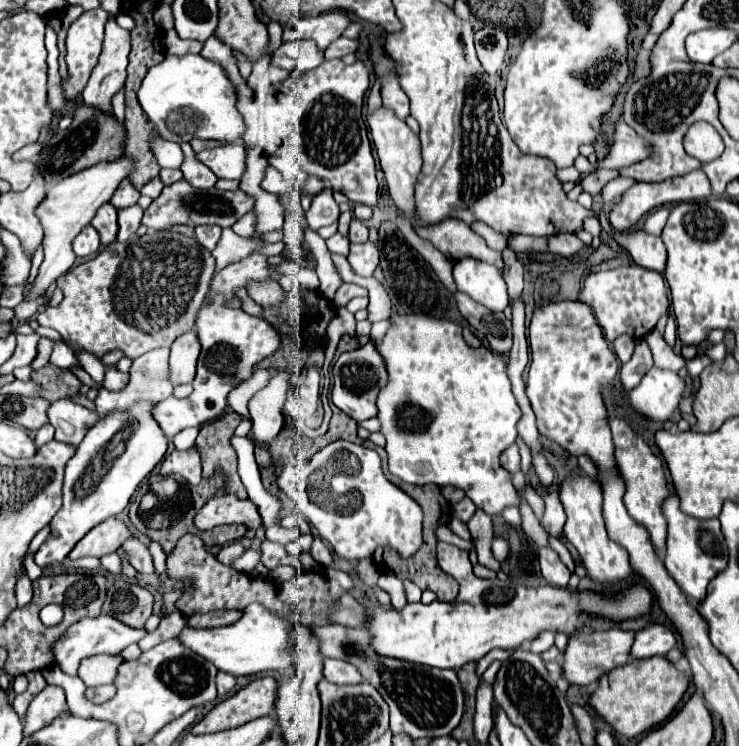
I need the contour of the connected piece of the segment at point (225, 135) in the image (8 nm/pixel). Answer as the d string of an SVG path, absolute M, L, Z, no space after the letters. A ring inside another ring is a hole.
M188 53L182 57L166 55L162 63L146 73L138 91L138 101L166 141L184 143L198 137L204 141L212 139L224 145L234 145L246 133L246 121L236 107L238 93L234 83L222 65L204 59L200 53Z

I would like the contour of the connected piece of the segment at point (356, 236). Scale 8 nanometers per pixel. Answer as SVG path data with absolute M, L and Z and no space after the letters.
M352 219L352 223L350 223L350 239L352 239L352 243L364 243L368 239L368 227L362 221Z

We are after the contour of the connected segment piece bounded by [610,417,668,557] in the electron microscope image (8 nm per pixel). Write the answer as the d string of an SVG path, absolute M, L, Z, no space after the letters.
M614 417L610 419L610 431L612 431L612 439L614 439L614 461L616 461L616 469L620 473L620 477L626 483L626 495L624 495L624 505L628 509L628 515L638 521L642 527L646 527L646 531L650 533L652 543L660 549L660 557L664 557L664 549L666 549L666 519L660 513L662 501L668 497L668 483L666 483L666 475L664 475L664 467L662 461L650 451L650 447L644 443L644 439L630 429L630 425L620 419Z

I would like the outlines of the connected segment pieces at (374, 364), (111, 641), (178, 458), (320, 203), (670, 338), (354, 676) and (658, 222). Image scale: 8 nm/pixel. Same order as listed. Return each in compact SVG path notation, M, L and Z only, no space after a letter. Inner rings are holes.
M370 339L366 345L346 351L342 353L332 367L332 403L344 411L346 415L350 415L352 419L356 419L358 423L370 417L378 415L378 407L376 407L376 397L380 393L380 389L384 389L388 385L388 371L386 371L386 361L384 357L378 353L376 349L376 341Z
M98 615L98 617L84 617L78 623L68 627L65 638L62 636L52 645L52 653L54 653L54 663L64 669L68 675L78 675L78 667L82 663L82 659L92 657L92 655L120 655L128 645L138 643L146 635L144 629L130 629L128 625L124 625L122 621L110 617L110 615Z
M190 447L188 451L176 451L168 455L160 465L160 473L164 477L180 475L188 485L198 485L202 479L200 451L196 447Z
M322 189L314 199L312 199L312 207L306 213L308 217L308 225L312 231L324 227L324 225L334 225L338 223L340 217L340 209L338 203L332 199L332 191L330 189Z
M671 313L668 314L668 322L664 330L663 339L671 348L674 347L677 340L677 325L674 316Z
M324 659L324 677L336 685L362 683L362 675L358 673L358 669L354 669L354 665L350 665L350 663L338 661L338 659Z
M658 207L654 209L648 217L646 217L646 223L644 223L644 229L648 233L654 233L654 235L660 235L660 231L664 229L666 225L666 219L668 219L668 207Z

